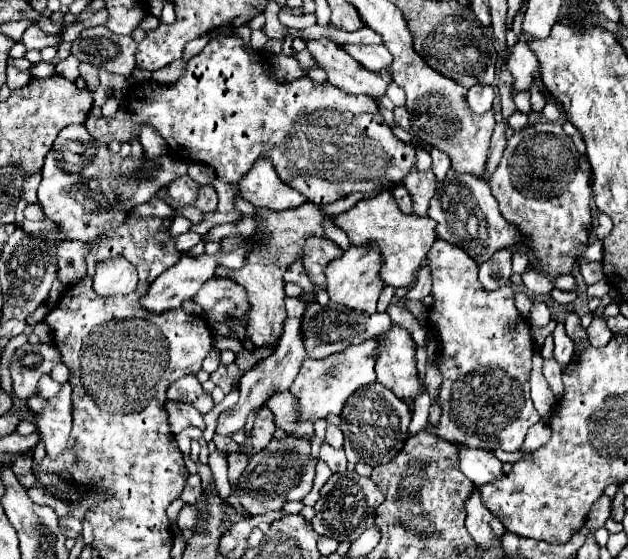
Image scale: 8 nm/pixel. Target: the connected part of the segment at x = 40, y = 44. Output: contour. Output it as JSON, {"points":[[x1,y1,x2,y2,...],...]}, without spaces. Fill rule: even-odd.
{"points":[[31,25,23,37,21,37,21,43,27,47,27,49,43,49,47,45,59,45,59,37,57,35,47,35,41,31,39,25]]}

